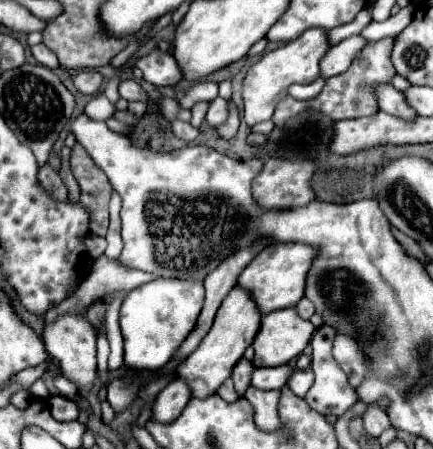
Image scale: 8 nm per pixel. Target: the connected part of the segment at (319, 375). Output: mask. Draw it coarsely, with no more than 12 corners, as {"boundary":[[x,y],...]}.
{"boundary":[[334,328],[312,334],[306,402],[342,416],[360,396],[332,356]]}

